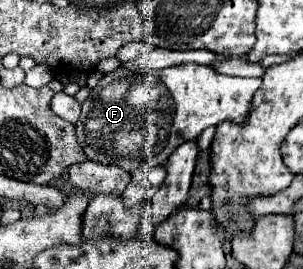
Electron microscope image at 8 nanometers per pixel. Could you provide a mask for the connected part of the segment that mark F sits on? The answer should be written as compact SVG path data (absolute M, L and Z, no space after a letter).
M180 63L166 69L126 69L120 67L102 77L98 87L94 87L88 99L82 103L80 119L74 123L78 143L84 147L84 153L90 161L112 163L134 171L136 167L164 165L170 153L188 139L196 139L206 127L218 125L226 119L242 123L246 113L252 107L254 93L262 85L260 77L232 77L218 73L210 65L200 63Z

